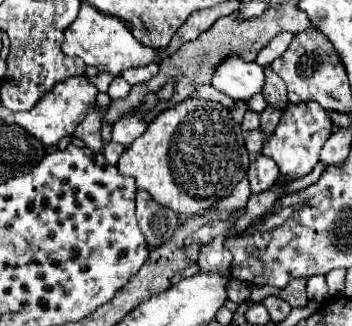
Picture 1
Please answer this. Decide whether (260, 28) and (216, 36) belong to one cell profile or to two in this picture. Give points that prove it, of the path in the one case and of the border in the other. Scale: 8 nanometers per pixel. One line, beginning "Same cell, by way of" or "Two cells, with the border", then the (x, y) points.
Same cell, by way of (238, 39)

